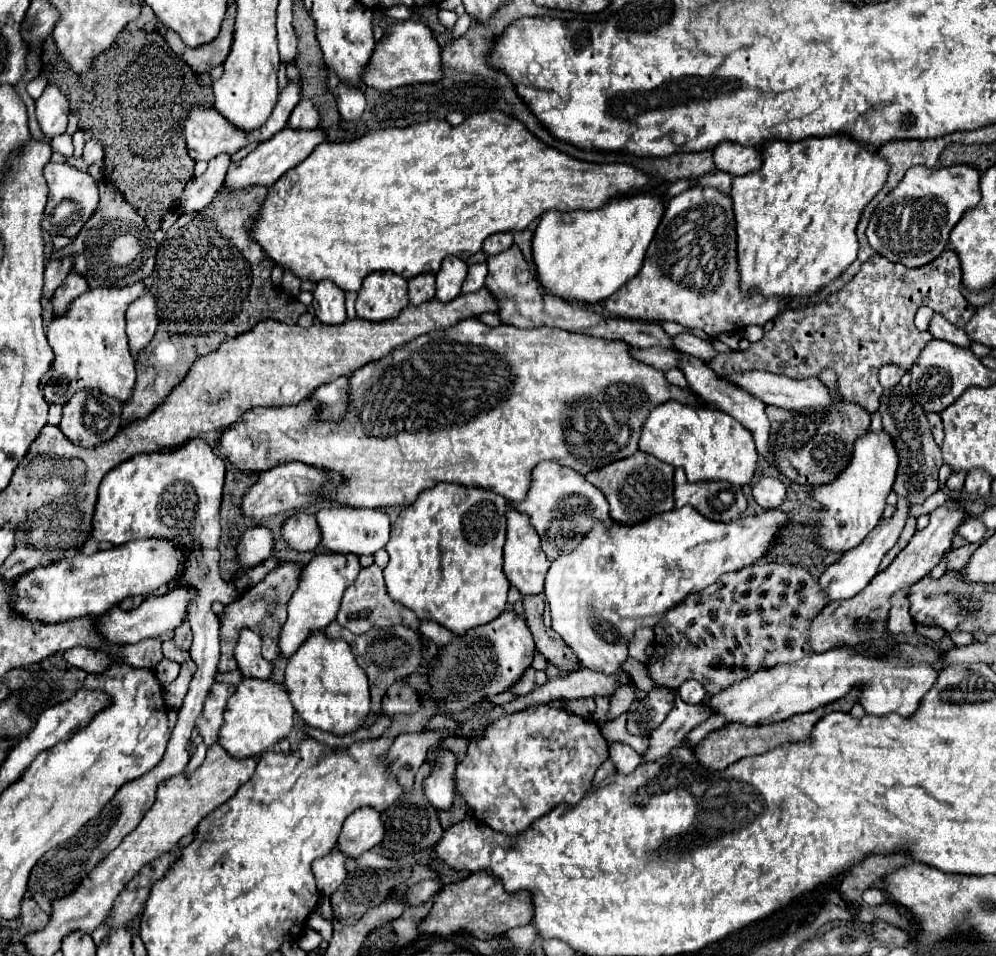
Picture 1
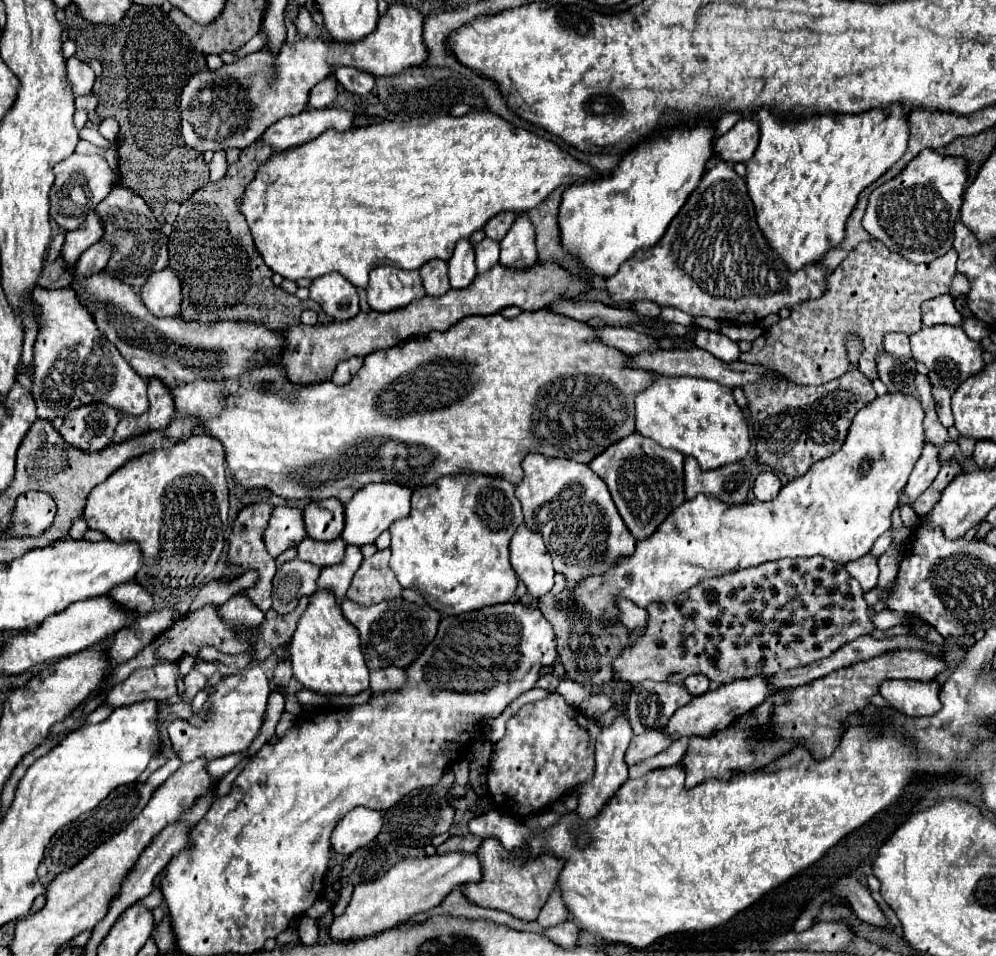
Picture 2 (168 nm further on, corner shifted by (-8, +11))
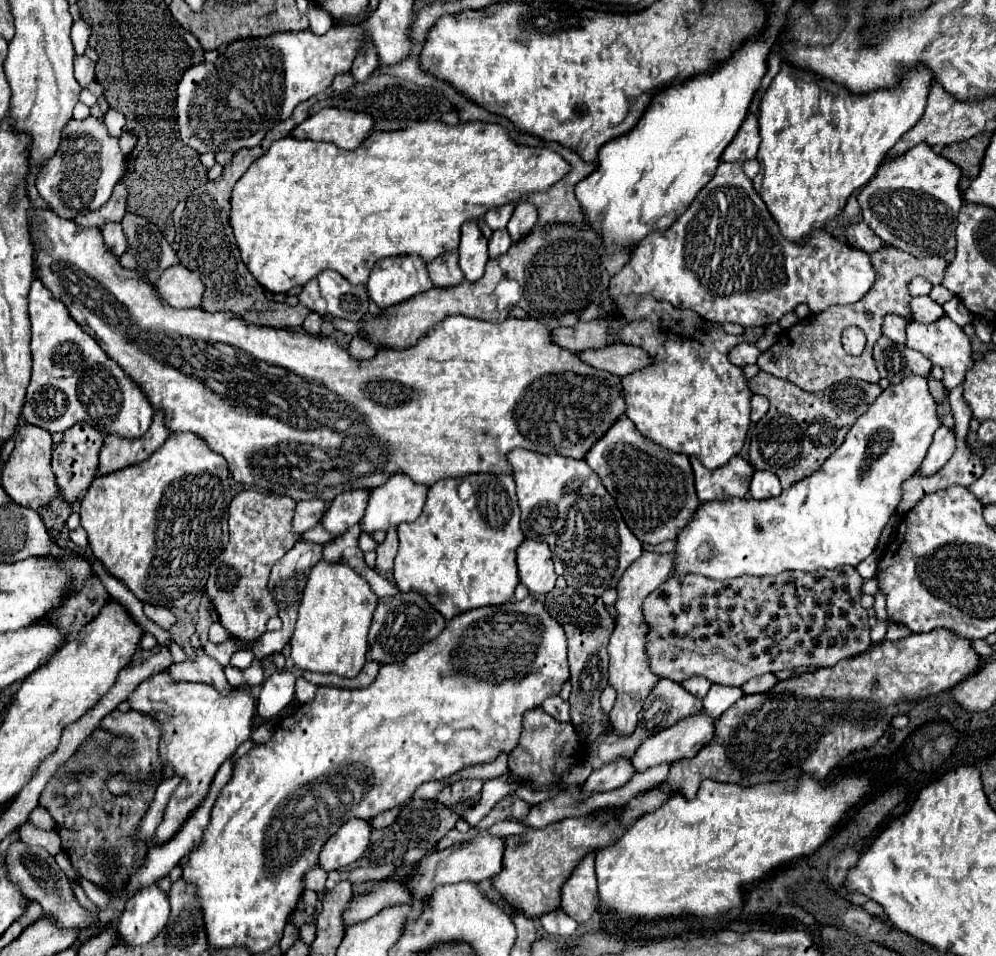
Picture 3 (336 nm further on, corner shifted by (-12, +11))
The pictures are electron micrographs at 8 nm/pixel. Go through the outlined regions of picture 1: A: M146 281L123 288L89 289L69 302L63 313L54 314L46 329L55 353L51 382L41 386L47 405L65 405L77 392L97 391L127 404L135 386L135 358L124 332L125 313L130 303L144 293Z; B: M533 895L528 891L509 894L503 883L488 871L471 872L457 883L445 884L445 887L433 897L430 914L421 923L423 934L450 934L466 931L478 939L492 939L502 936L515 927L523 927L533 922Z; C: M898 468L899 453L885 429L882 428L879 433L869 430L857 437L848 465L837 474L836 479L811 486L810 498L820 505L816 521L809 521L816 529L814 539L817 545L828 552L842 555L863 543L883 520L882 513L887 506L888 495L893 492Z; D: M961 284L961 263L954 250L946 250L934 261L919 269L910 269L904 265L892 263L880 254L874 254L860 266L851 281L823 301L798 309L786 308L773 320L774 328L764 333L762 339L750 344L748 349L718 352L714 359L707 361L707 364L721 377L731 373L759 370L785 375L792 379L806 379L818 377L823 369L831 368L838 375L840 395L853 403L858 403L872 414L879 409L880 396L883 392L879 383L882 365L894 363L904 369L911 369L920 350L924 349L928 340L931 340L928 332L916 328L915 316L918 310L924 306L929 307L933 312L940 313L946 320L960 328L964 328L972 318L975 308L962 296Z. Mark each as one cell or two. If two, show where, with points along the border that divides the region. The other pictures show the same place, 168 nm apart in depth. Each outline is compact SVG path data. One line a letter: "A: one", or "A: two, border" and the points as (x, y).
A: one
B: one
C: one
D: one

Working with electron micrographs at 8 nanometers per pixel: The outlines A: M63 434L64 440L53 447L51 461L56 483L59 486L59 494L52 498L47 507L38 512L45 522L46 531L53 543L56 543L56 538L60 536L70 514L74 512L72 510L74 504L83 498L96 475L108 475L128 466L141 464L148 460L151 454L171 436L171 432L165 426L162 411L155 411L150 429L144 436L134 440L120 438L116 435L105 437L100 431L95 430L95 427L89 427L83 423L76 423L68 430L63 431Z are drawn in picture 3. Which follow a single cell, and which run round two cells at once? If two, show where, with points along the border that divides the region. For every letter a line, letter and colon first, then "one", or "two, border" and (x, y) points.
A: two, border (105, 437), (97, 453), (97, 474)

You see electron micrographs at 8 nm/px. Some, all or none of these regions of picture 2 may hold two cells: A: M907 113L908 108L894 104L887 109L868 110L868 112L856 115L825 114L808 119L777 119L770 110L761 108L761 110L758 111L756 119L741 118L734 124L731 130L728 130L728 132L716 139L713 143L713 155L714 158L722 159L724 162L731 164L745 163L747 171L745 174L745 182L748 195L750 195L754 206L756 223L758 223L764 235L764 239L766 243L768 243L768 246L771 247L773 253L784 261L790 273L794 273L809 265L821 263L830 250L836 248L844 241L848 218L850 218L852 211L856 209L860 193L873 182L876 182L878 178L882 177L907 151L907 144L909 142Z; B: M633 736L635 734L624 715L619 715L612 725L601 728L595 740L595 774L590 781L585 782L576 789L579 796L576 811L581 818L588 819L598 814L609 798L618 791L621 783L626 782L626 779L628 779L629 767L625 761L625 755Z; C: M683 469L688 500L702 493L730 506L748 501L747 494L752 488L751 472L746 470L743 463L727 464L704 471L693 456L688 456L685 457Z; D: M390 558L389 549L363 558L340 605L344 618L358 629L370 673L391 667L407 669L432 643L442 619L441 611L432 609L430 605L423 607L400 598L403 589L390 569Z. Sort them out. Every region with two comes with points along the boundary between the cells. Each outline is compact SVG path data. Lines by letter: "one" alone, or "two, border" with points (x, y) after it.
A: two, border (756, 119), (759, 141), (753, 154), (744, 162)
B: one
C: one
D: two, border (399, 597), (391, 600), (382, 600), (368, 606), (345, 599)

